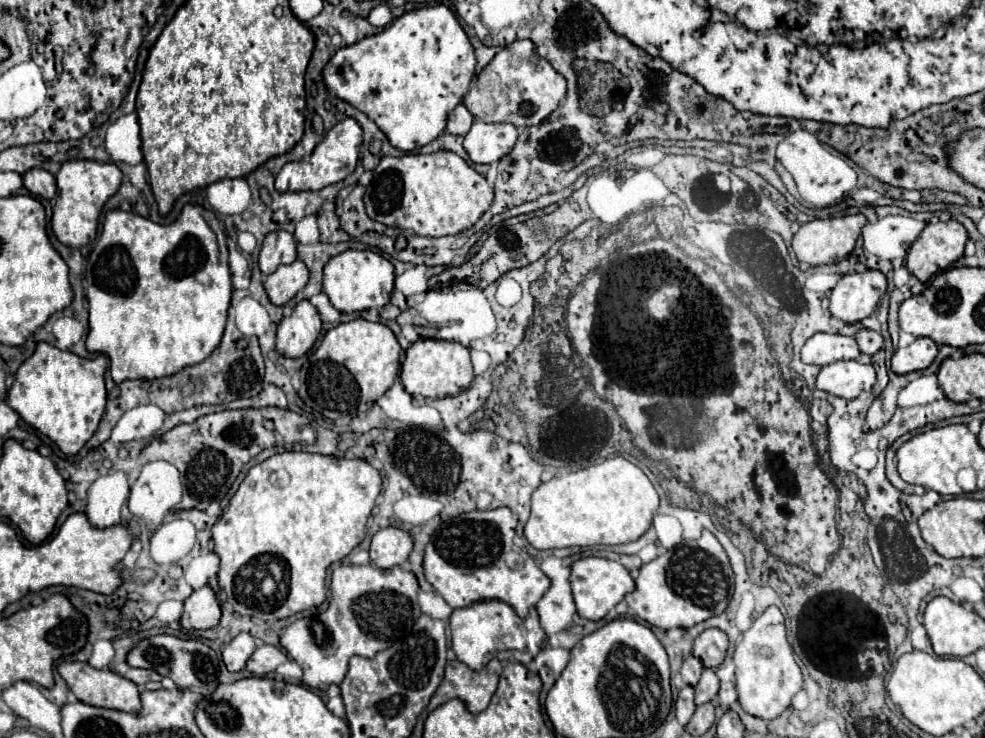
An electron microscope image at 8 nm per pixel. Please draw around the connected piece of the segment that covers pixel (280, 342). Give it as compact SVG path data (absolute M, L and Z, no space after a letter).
M301 300L293 314L283 318L277 328L277 352L299 358L307 354L321 334L321 316L309 300Z

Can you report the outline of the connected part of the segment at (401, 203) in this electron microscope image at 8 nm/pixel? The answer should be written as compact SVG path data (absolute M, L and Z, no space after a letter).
M437 150L437 152L431 152L431 154L403 154L403 156L397 156L397 158L385 156L385 158L379 162L379 166L373 170L373 180L371 180L371 184L367 186L367 192L365 192L365 206L367 206L367 214L369 214L373 220L379 220L379 222L385 224L385 226L397 226L399 230L411 230L411 232L415 232L415 234L419 234L419 236L447 236L447 234L459 234L459 232L463 232L463 230L469 230L469 228L483 216L483 212L489 210L489 206L491 206L491 202L493 202L493 196L495 196L495 192L493 192L493 188L487 184L485 176L481 176L479 172L475 172L461 156L457 156L455 152Z

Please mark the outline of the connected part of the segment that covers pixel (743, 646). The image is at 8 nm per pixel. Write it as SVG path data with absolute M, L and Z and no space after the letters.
M769 606L753 626L743 634L743 640L737 644L735 654L735 678L737 678L737 694L743 710L757 718L777 718L789 704L791 698L801 690L803 676L801 668L795 662L795 652L787 642L785 620L777 606Z

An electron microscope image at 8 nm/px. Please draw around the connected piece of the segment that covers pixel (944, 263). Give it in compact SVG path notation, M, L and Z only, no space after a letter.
M957 220L927 224L907 254L907 268L921 282L945 270L951 262L963 256L969 234Z

